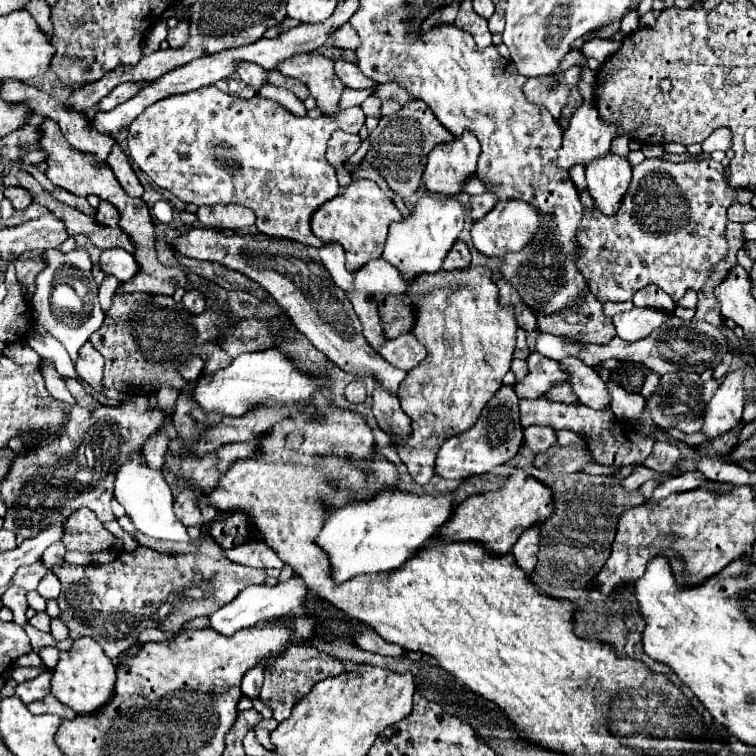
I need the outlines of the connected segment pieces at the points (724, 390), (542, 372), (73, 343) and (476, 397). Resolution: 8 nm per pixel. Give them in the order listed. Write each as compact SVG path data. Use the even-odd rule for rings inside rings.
M742 372L728 374L704 412L702 434L706 436L706 440L712 442L714 438L730 432L740 422L742 408L744 408Z
M536 352L530 354L526 358L526 362L528 362L528 374L526 374L526 378L514 384L514 390L516 390L518 398L526 398L526 400L540 398L552 386L564 384L570 378L570 374L566 370L562 370L559 362L550 360L546 356L540 356Z
M46 250L46 268L36 278L36 294L32 298L32 314L38 324L42 324L56 340L62 342L62 346L68 350L68 354L76 360L76 354L80 346L102 326L104 314L100 310L98 302L98 284L92 278L92 262L88 258L86 250L72 250L68 254L62 254L60 250ZM58 288L68 288L76 296L66 296L60 300L56 296Z
M476 266L458 272L436 272L408 284L416 304L414 336L426 346L426 360L408 372L400 386L400 404L412 420L412 436L396 452L410 476L426 484L434 472L434 454L440 444L476 424L484 406L502 386L516 342L512 306L498 304L498 288L488 268Z

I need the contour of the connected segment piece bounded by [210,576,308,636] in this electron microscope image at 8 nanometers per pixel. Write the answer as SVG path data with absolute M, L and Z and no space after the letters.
M292 576L284 582L280 580L276 586L248 586L244 592L238 594L238 598L234 598L230 604L222 606L220 610L216 610L210 616L210 626L224 636L232 636L234 632L238 632L242 628L250 628L264 620L290 614L292 610L296 610L304 604L306 596L308 596L308 586L304 584L304 580L300 576Z

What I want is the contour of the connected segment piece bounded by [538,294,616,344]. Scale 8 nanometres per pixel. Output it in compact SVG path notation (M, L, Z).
M592 294L584 296L582 304L576 310L554 316L540 314L538 328L546 334L568 336L592 344L606 344L616 336L612 320L602 312L602 302L598 302Z

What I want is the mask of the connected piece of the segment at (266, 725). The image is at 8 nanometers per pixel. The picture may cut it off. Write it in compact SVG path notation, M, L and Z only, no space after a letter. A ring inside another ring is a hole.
M270 718L270 720L262 720L262 722L254 728L258 742L260 742L266 750L272 750L272 742L268 740L268 736L270 736L270 732L272 732L276 726L278 726L278 722L276 722L274 718Z

